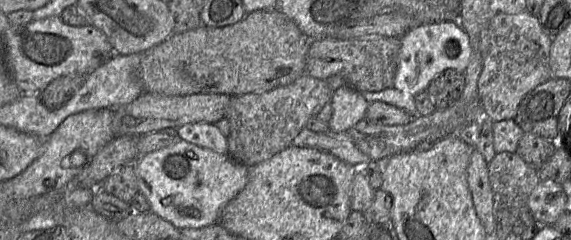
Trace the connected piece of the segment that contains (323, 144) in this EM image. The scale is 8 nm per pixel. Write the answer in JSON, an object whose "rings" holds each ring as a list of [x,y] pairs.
{"rings":[[[304,128],[293,139],[292,146],[327,152],[359,169],[369,162],[369,158],[354,145],[346,132],[317,133]]]}

